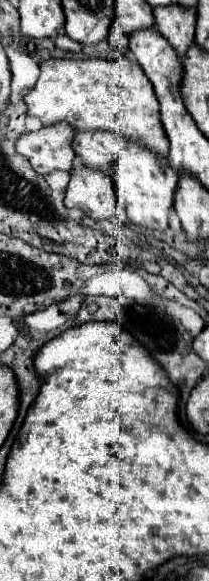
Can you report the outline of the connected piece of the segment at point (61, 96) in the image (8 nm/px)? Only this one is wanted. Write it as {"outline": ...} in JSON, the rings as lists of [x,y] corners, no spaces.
{"outline":[[[117,56],[115,60],[47,60],[41,64],[41,76],[35,88],[27,92],[25,104],[27,114],[39,118],[43,126],[53,126],[65,120],[73,126],[73,130],[119,132],[125,140],[137,140],[137,144],[163,158],[169,152],[169,142],[159,122],[159,102],[155,98],[153,86],[141,66],[137,62],[129,62],[125,56]]]}

